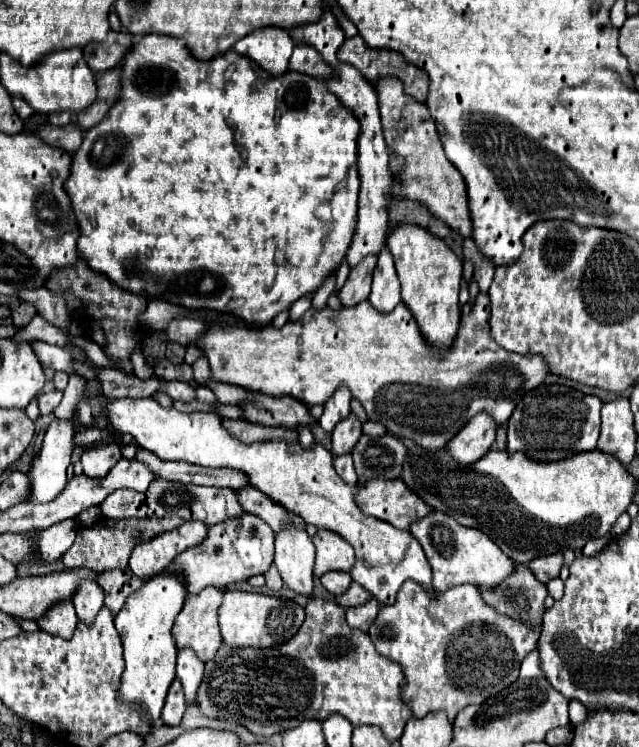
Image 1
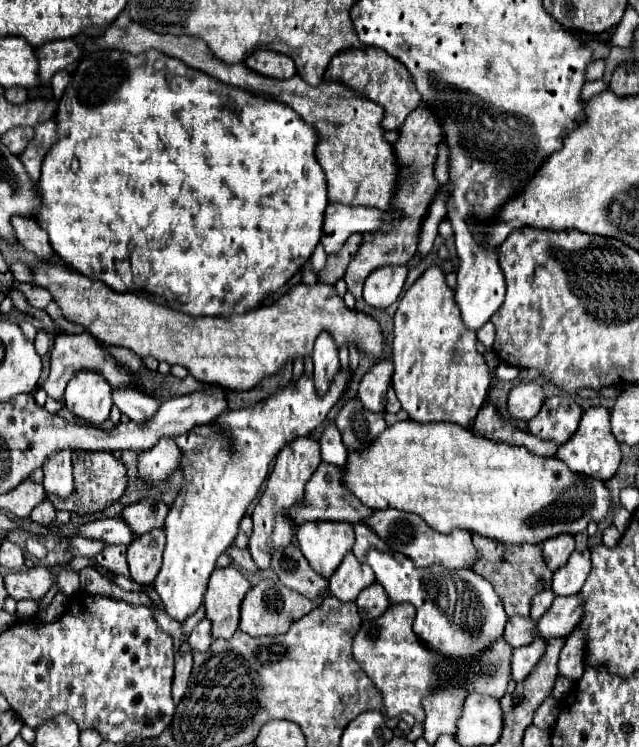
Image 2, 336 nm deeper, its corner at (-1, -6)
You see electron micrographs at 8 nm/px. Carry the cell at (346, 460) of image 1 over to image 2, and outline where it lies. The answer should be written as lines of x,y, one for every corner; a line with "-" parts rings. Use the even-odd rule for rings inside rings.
328,424
320,436
320,450
322,460
328,464
334,464
342,468
346,464
346,446
342,442
342,436
336,428
336,424

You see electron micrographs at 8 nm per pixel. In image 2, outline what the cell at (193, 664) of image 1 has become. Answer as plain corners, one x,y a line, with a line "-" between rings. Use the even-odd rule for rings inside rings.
204,616
198,626
192,630
190,638
188,638
188,646
194,650
194,652
204,652
210,648
212,644
212,622

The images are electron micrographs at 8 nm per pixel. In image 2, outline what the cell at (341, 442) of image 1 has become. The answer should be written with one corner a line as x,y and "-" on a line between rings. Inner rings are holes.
384,358
364,374
364,378
358,384
358,398
362,400
366,410
372,412
384,412
386,406
386,390
390,388
394,374
394,362
390,358

